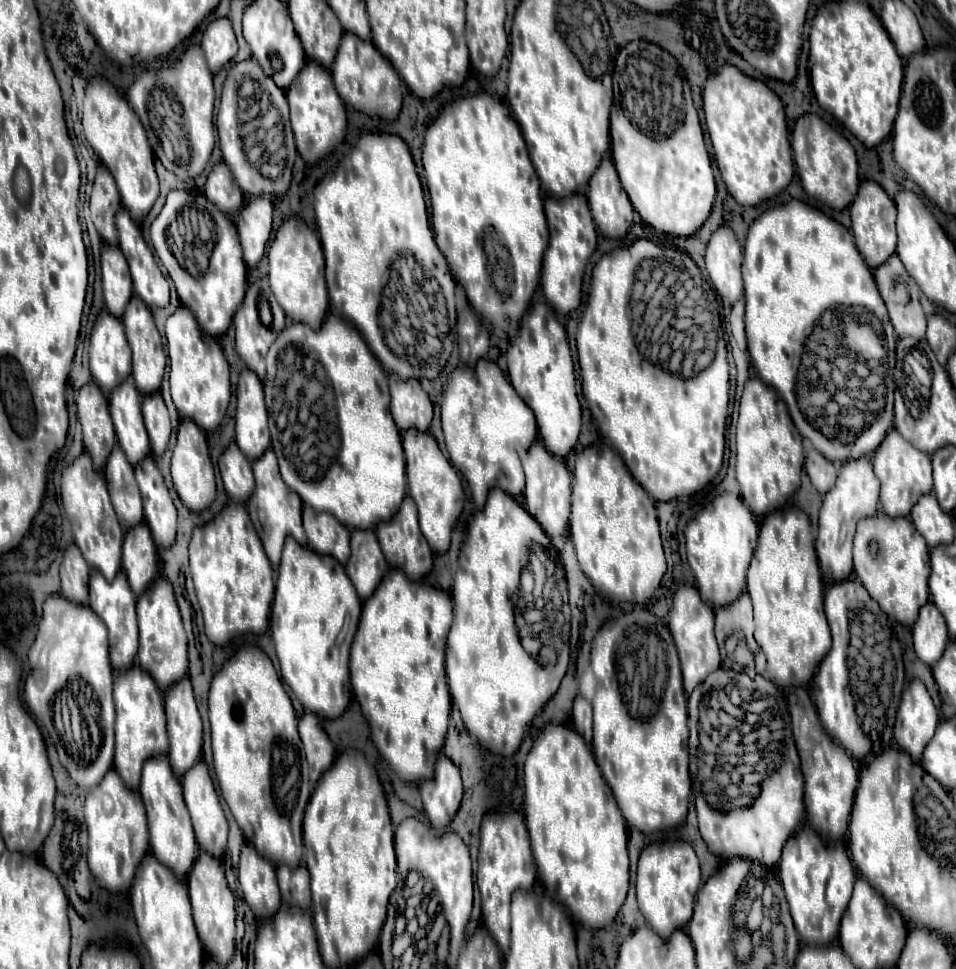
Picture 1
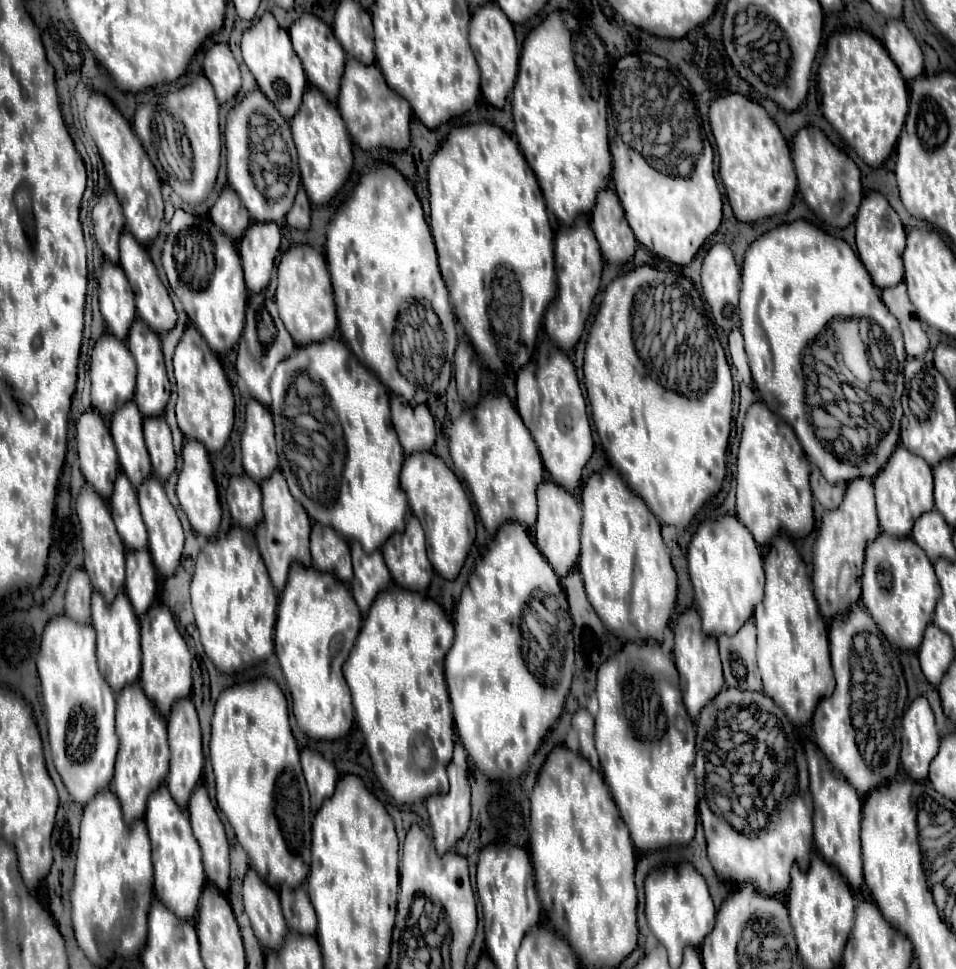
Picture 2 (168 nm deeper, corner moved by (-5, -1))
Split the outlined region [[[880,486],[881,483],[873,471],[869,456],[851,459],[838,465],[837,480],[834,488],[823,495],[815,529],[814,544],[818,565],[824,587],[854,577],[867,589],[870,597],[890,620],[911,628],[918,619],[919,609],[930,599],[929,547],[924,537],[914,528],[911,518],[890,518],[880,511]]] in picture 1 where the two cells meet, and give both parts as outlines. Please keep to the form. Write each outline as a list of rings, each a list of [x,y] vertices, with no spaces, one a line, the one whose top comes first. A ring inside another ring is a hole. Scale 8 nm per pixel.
[[[869,456],[851,459],[838,465],[834,488],[823,495],[814,535],[815,550],[824,587],[854,577],[853,537],[857,523],[880,512],[880,486],[881,483],[873,471]]]
[[[883,512],[873,517],[858,521],[853,537],[853,572],[854,578],[867,589],[868,594],[880,606],[882,612],[894,621],[907,628],[913,627],[919,616],[919,609],[929,601],[929,577],[931,564],[929,547],[914,528],[911,518],[890,518]]]

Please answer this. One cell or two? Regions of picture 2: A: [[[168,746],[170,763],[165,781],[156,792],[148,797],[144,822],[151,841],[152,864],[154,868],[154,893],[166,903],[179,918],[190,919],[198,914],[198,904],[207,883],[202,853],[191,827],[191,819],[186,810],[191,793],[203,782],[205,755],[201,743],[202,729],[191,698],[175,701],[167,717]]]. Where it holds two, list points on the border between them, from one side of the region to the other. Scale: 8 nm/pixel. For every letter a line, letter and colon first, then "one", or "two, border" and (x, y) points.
A: two, border (164, 782), (174, 800), (185, 808)

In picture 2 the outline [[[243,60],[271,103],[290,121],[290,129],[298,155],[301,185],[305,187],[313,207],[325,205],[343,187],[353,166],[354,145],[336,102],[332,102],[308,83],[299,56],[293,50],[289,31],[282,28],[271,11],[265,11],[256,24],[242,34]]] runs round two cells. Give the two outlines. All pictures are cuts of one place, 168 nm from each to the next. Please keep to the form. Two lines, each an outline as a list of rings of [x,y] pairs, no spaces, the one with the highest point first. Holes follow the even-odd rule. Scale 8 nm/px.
[[[265,11],[256,19],[255,25],[243,32],[240,47],[244,63],[255,77],[258,89],[261,89],[279,113],[290,121],[299,109],[309,83],[303,64],[293,50],[288,29],[280,26],[271,11]]]
[[[309,84],[303,93],[299,109],[297,109],[296,114],[290,120],[290,129],[298,155],[301,185],[305,187],[313,207],[325,205],[336,196],[335,194],[343,187],[354,169],[353,156],[355,144],[352,143],[349,137],[337,103],[329,100],[321,90]]]

